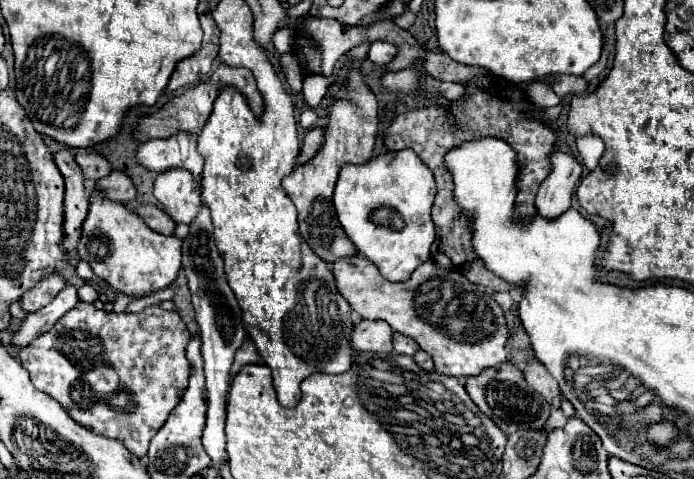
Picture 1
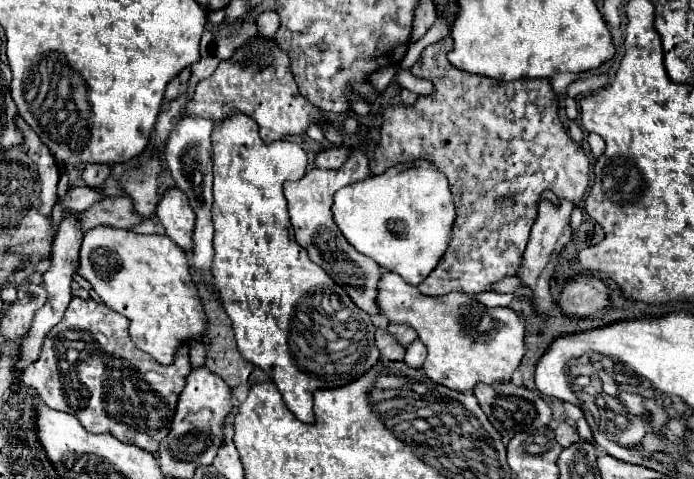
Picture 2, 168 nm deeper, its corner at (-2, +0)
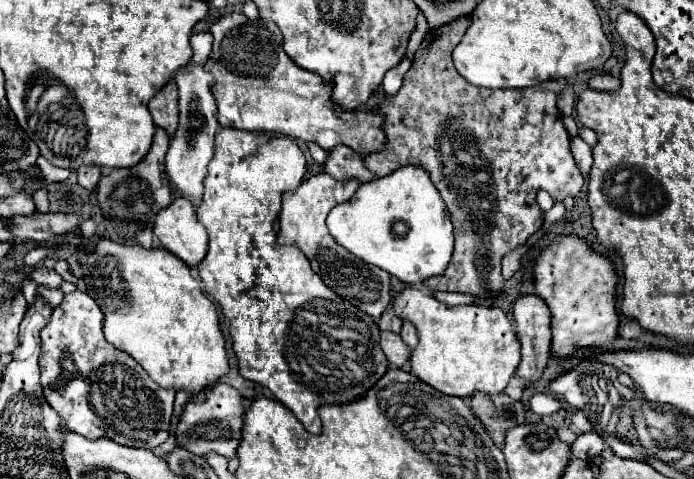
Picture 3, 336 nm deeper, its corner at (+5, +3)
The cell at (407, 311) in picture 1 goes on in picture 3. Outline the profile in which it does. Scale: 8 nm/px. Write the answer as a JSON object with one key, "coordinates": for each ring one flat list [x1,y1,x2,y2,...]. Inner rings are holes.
{"coordinates":[[403,286,403,290,393,292,393,310,399,318,413,322,419,334,419,344,411,353,411,372,443,394,467,398,475,390,487,392,487,394,503,392,511,374,519,366,521,344,519,344,519,338,515,336,513,322,507,318,507,314,501,308,481,306,481,304,447,306,431,294,425,294,413,286]]}

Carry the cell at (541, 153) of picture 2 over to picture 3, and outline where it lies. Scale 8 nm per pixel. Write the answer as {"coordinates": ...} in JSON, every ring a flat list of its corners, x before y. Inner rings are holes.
{"coordinates":[[463,16,463,18,457,18,455,22,445,24,443,28,433,28,433,30,427,32,427,36,425,36,423,44,421,44,421,48,419,48,417,54,415,54,415,60,413,60,409,72,405,74,405,80,403,80,401,90,399,90,395,96,387,96,385,102,379,106,379,112,381,112,383,118,385,118,385,120,383,120,383,132,387,134,387,142,385,142,383,150,371,152,371,154,363,156,363,162,367,164,367,168,369,168,375,176,391,174,393,170,397,170,399,166,405,166,405,164,417,164,417,166,421,164,421,166,431,174,431,180,433,180,433,184,437,186,437,190,441,192,441,196,443,196,443,200,445,200,445,204,447,204,447,208,449,208,449,214,451,214,451,222,453,222,453,228,455,228,455,230,453,230,453,232,455,232,455,250,453,250,453,258,451,258,447,270,445,270,443,274,439,274,439,276,427,278,427,280,423,282,423,286,425,286,425,290,429,290,429,292,435,292,435,290,467,292,467,294,475,294,475,296,487,300,487,298,495,298,495,296,503,290,503,276,501,276,501,260,503,260,503,256,505,256,507,252,519,248,519,246,525,246,527,238,529,238,531,234,535,234,535,232,541,228,541,216,543,216,543,212,541,212,541,208,539,208,537,202,535,202,535,192,537,192,539,188,543,188,543,190,547,190,547,192,551,194,553,200,561,202,561,200,565,200,567,196,577,196,577,194,581,192,583,184,585,184,585,178,583,178,583,174,581,174,581,170,579,170,579,166,577,166,577,162,575,162,575,158,573,158,573,154,571,154,571,150,569,150,571,138,569,138,567,130,563,128,561,114,559,114,559,110,557,110,557,98,559,98,561,90,565,88,567,80,559,78,559,80,547,80,547,82,537,84,537,86,531,86,531,88,499,88,499,90,479,88,479,86,467,84,467,80,463,80,463,76,459,76,459,72,455,70,453,60,451,60,451,52,453,52,453,48,461,42,461,38,463,38,467,26,469,26,469,16]]}

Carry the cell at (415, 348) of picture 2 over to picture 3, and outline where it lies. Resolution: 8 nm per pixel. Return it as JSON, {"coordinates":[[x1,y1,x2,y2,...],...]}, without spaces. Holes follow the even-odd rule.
{"coordinates":[[405,322,403,324,403,330,401,330,401,338,409,344,409,350,415,350,417,344,419,344,419,338,417,338,417,330,411,322]]}

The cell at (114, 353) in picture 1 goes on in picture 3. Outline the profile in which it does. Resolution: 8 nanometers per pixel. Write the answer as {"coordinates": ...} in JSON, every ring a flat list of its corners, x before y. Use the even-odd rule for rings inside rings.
{"coordinates":[[79,290,73,294,65,294,63,302,53,310,51,322,41,330,39,368,45,400,61,416,65,428,85,438,107,436,123,446,155,450,169,438,175,390,159,388,159,384,155,384,151,376,147,376,147,372,143,372,143,368,139,368,139,364,131,356,127,356,127,352,117,350,113,344,109,344,103,336,103,320,105,316,103,310,97,306,97,302],[101,404,105,404,111,416,109,414,101,416]]}

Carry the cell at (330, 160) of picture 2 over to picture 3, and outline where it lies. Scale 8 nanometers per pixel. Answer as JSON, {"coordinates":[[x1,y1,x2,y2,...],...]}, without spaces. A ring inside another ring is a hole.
{"coordinates":[[333,148,327,154,327,160,323,164,325,172,331,174,335,180,349,180,349,178,357,178,359,182,369,182,373,180,373,172,369,172,363,164,363,158,353,152,351,148]]}

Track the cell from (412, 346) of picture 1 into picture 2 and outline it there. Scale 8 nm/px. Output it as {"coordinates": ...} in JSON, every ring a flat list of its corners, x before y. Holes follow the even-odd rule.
{"coordinates":[[390,323,388,325,388,333,392,333,404,347,408,347,414,339,418,339,416,331,410,325,398,325,398,323]]}

